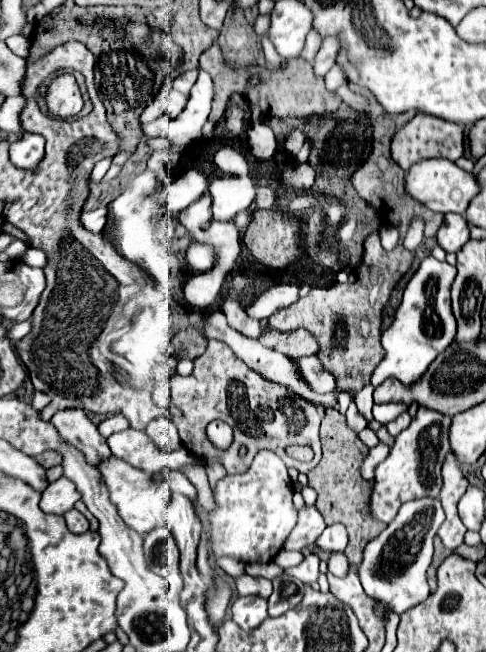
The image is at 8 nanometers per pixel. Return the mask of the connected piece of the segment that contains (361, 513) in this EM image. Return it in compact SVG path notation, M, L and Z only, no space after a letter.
M328 408L321 421L320 441L322 447L322 458L320 463L308 473L310 485L318 491L318 509L326 521L326 525L342 523L348 529L350 543L344 551L350 565L360 565L363 559L364 547L368 541L378 537L387 527L386 524L374 521L368 511L368 499L372 493L372 483L364 481L360 477L360 465L368 453L368 447L356 437L354 431L348 429L346 417L337 413L337 409Z

